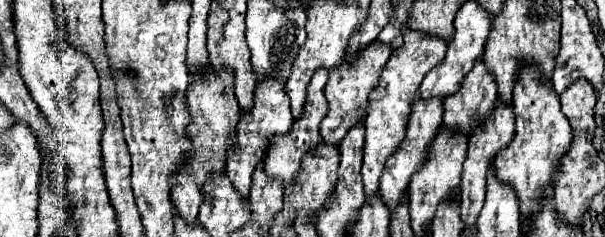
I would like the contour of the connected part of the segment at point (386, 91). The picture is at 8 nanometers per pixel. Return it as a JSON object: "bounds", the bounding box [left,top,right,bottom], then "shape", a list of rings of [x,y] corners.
{"bounds":[362,29,446,199],"shape":[[[404,29],[404,45],[392,53],[390,61],[386,63],[386,69],[380,75],[380,83],[370,95],[368,115],[364,121],[366,127],[366,141],[364,141],[364,165],[362,165],[362,177],[364,177],[364,191],[366,199],[372,199],[378,193],[378,183],[386,165],[386,159],[394,155],[398,145],[402,143],[406,135],[406,123],[410,119],[412,103],[418,95],[418,87],[426,73],[434,69],[438,63],[442,63],[446,55],[446,43],[438,37],[422,35],[418,31]]]}

